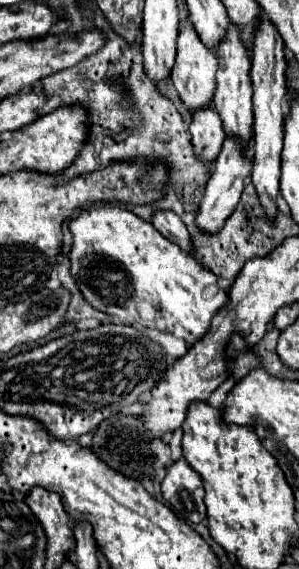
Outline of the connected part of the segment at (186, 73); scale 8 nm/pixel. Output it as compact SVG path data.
M185 18L181 24L179 24L179 38L177 38L177 58L175 58L175 66L171 70L171 80L183 100L183 104L195 112L203 106L207 106L213 98L213 92L215 92L215 72L217 72L217 56L211 48L207 48L197 30L193 28L191 20Z

